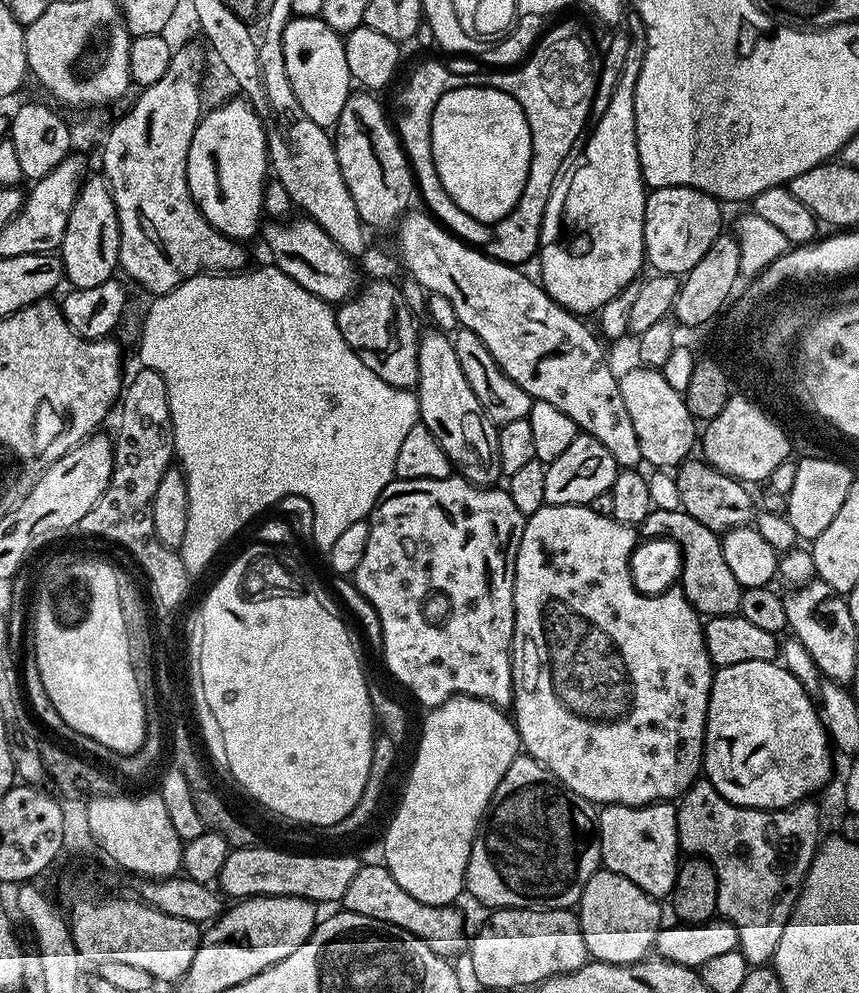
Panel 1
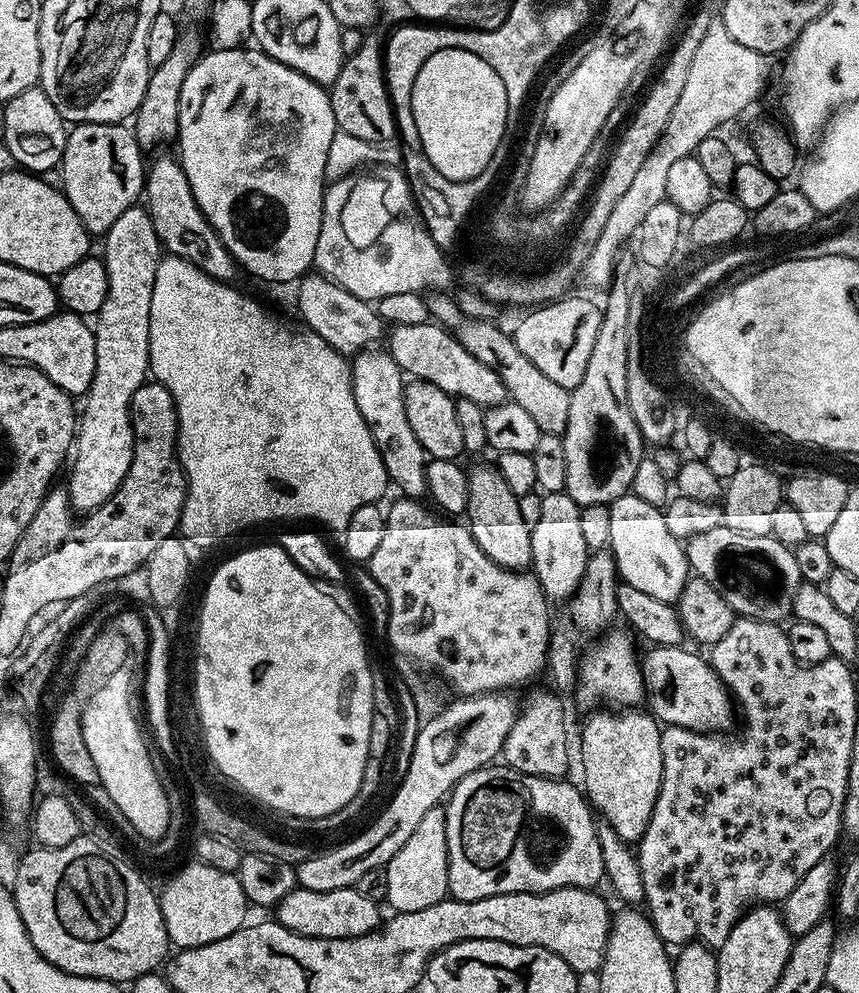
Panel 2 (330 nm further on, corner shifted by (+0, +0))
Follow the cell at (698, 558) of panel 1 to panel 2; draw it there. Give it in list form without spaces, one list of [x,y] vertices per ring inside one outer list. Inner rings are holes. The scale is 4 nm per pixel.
[[[625,494],[608,505],[610,510],[610,551],[616,559],[616,571],[619,579],[625,584],[634,586],[634,590],[642,590],[642,594],[651,594],[654,598],[662,598],[662,602],[672,604],[682,594],[686,586],[690,569],[685,545],[670,530],[666,530],[666,522],[661,509],[650,506],[650,502],[642,502],[642,498]]]

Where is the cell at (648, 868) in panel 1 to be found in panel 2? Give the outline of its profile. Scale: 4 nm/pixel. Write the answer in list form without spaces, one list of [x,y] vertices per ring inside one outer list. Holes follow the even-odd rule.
[[[596,710],[584,724],[584,733],[580,736],[580,764],[584,767],[584,784],[582,791],[591,807],[602,817],[603,823],[613,828],[618,838],[629,846],[635,845],[646,834],[646,826],[650,826],[650,814],[654,814],[654,802],[658,802],[658,790],[662,786],[662,742],[660,741],[661,725],[655,716],[644,710]]]

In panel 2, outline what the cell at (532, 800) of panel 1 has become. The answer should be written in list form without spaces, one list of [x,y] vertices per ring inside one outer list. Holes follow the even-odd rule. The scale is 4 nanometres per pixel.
[[[489,766],[479,768],[466,778],[456,783],[446,800],[444,817],[446,818],[446,846],[448,847],[448,890],[453,900],[474,902],[478,898],[490,898],[494,894],[514,894],[515,892],[549,892],[559,888],[590,888],[595,889],[599,880],[605,879],[602,846],[599,845],[597,832],[598,820],[594,815],[583,791],[572,784],[567,784],[567,779],[551,780],[541,776],[522,774],[518,770],[507,766]]]

